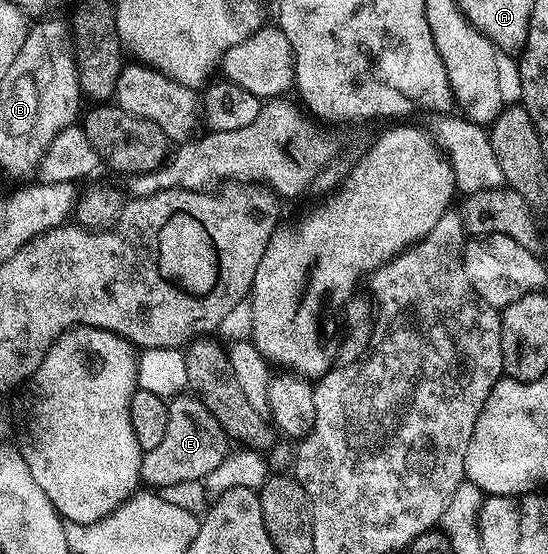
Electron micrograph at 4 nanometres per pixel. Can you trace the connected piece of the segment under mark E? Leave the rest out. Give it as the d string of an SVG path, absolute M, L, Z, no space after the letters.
M181 394L170 399L168 406L167 431L163 433L163 442L141 457L140 483L153 490L162 490L188 480L204 481L231 452L231 440L197 397Z

